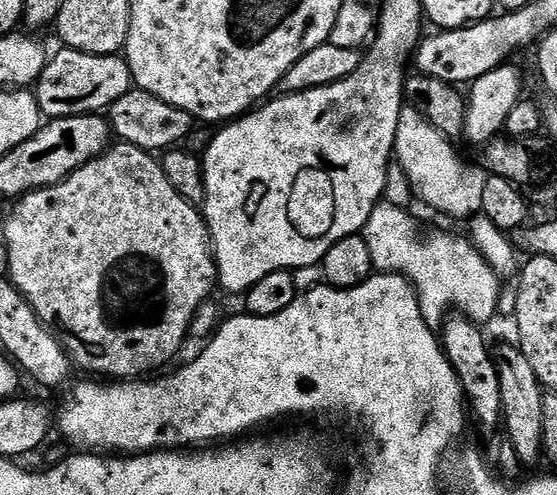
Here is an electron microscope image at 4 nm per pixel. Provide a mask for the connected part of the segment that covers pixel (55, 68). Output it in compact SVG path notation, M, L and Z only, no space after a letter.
M63 47L61 51L55 56L53 53L47 59L33 89L43 117L102 114L110 109L116 98L124 98L124 94L130 91L132 87L130 68L121 55L93 56L68 47Z

